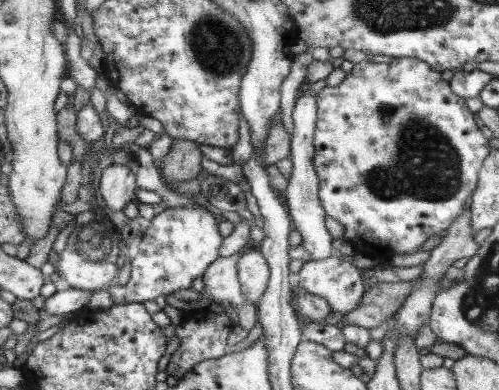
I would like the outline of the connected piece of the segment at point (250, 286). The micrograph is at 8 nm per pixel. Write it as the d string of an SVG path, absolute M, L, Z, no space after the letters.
M251 244L240 253L237 272L244 299L256 308L258 300L264 296L269 280L266 258Z

